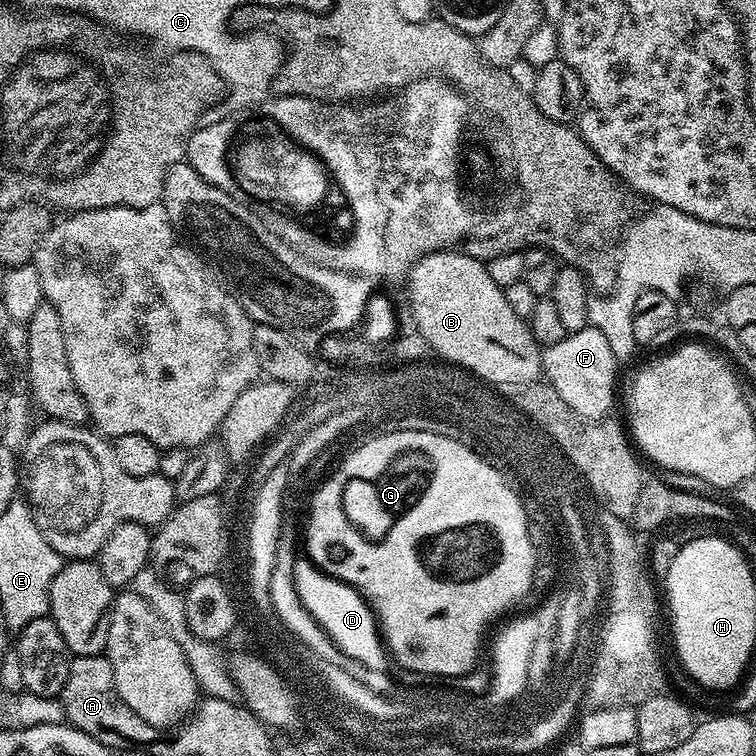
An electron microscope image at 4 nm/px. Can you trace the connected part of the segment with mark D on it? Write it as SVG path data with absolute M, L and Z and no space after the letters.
M297 556L294 558L294 582L304 608L349 661L357 660L364 670L378 670L390 674L390 656L376 644L376 630L380 630L378 622L382 620L382 616L378 614L372 599L364 596L363 589L354 586L352 580L345 576L336 575L334 572L324 574L316 562L302 562Z

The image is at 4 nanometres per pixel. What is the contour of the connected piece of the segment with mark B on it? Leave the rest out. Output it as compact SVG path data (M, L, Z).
M460 250L431 252L423 256L417 264L411 265L406 277L408 288L412 291L412 316L423 340L435 344L437 357L467 370L474 376L491 378L498 383L534 383L542 376L542 348L532 337L532 330L523 316L514 314L510 302L506 302L504 289L490 278L485 261L475 260Z

